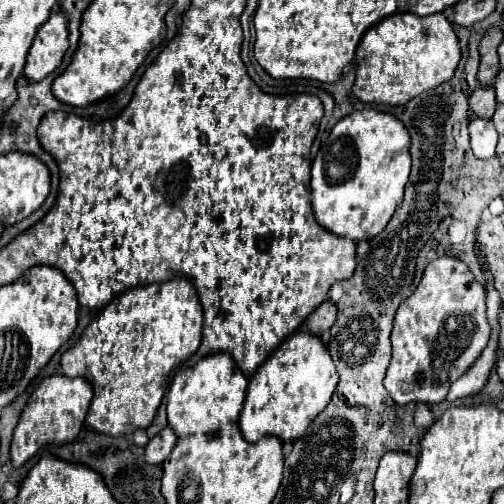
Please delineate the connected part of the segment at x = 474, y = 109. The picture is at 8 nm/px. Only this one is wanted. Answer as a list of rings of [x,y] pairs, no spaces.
[[[478,87],[472,97],[470,97],[470,113],[472,117],[480,117],[480,119],[492,119],[496,109],[496,95],[494,95],[494,87]]]

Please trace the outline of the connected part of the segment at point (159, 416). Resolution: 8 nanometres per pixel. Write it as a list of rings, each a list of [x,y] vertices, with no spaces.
[[[160,405],[160,407],[158,407],[158,413],[156,413],[154,421],[152,421],[152,425],[146,429],[148,437],[158,435],[158,433],[160,433],[160,431],[162,431],[166,425],[168,425],[168,423],[166,423],[166,405]]]

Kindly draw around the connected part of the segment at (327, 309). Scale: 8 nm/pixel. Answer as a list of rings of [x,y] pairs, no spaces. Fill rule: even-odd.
[[[324,301],[320,307],[316,307],[316,311],[312,311],[312,315],[308,315],[308,319],[304,321],[304,327],[312,335],[322,335],[334,325],[336,313],[338,313],[336,305],[332,301]]]

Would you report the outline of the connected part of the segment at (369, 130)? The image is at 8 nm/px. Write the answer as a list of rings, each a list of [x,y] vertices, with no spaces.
[[[362,109],[342,117],[330,131],[328,149],[320,149],[312,163],[310,187],[316,221],[338,237],[372,239],[384,231],[402,203],[410,169],[410,139],[400,119],[376,109]]]

